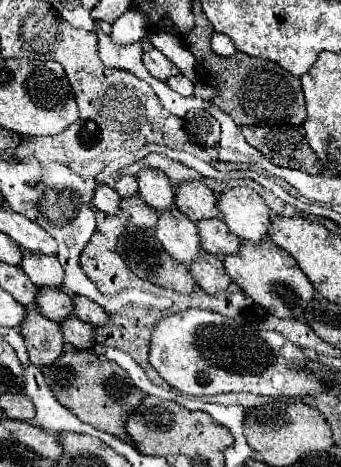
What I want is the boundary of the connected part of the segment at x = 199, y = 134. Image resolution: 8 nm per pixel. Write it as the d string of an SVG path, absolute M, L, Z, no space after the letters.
M190 110L184 118L184 132L198 146L216 146L220 142L218 120L206 110Z

